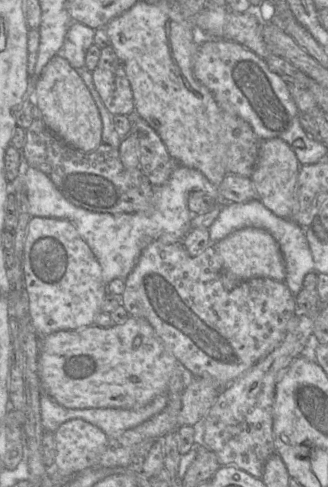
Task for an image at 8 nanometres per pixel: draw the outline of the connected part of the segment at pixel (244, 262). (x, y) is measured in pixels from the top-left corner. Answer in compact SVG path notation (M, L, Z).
M251 227L237 230L212 246L222 259L222 282L228 291L253 278L285 281L286 266L279 245L265 230Z

